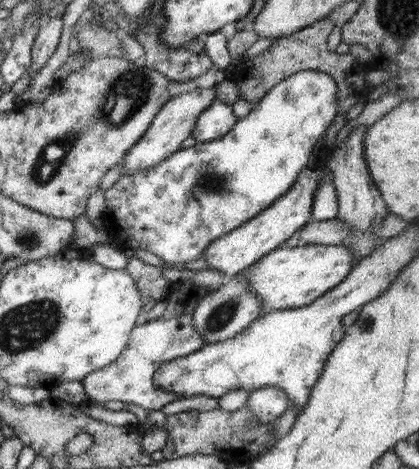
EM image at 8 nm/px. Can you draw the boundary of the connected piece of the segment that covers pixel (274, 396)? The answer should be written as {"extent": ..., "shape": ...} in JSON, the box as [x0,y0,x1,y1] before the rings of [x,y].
{"extent":[247,386,289,424],"shape":[[[266,386],[249,393],[247,403],[259,424],[276,421],[289,408],[288,394],[280,388]]]}

